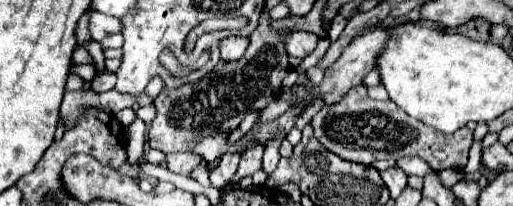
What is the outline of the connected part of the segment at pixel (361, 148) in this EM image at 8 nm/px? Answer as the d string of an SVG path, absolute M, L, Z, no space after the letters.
M363 85L351 89L349 97L345 97L341 105L323 107L313 117L311 125L315 129L315 139L341 159L371 165L377 159L401 159L417 155L437 173L449 167L463 169L467 165L467 153L473 141L473 131L469 131L467 127L457 129L453 135L445 135L409 117L403 109L393 105L393 101L369 99Z

